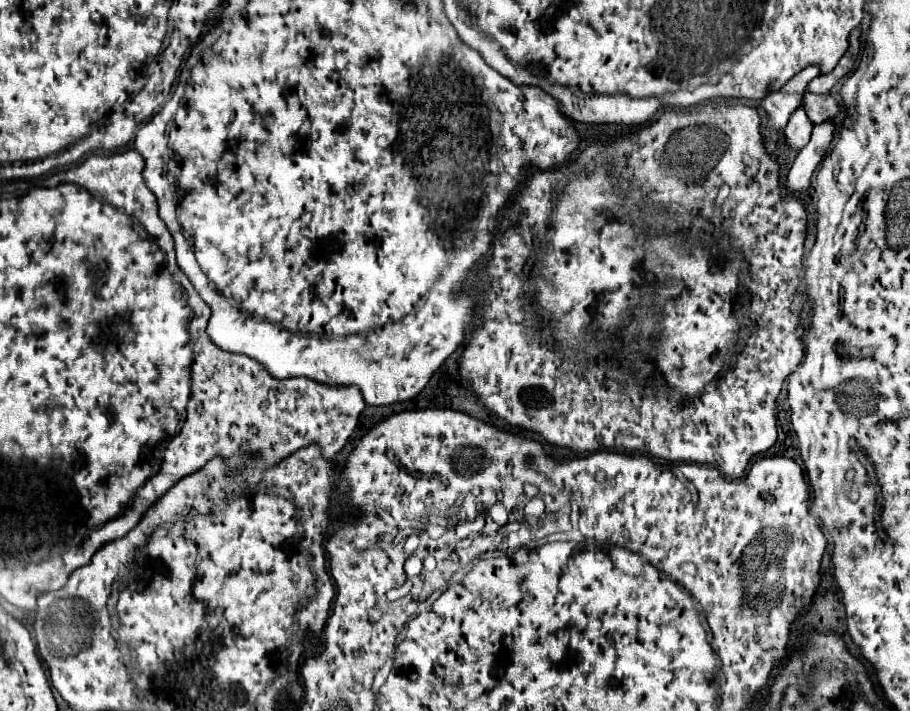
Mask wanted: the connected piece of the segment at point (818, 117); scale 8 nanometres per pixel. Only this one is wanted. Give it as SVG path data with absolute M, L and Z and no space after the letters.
M811 91L805 93L803 107L805 107L805 111L807 111L807 115L811 117L813 123L823 123L823 121L835 117L841 109L829 93L819 95L819 93L811 93Z

